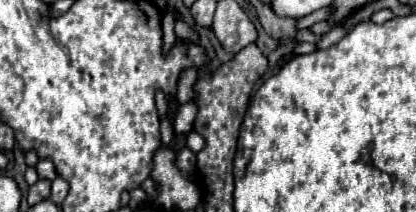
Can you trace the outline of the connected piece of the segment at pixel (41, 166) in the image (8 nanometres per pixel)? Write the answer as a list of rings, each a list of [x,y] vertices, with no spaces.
[[[39,158],[39,162],[37,162],[35,168],[37,168],[39,178],[49,178],[49,180],[53,180],[53,178],[57,176],[55,166],[53,166],[53,162],[51,162],[49,158]]]

